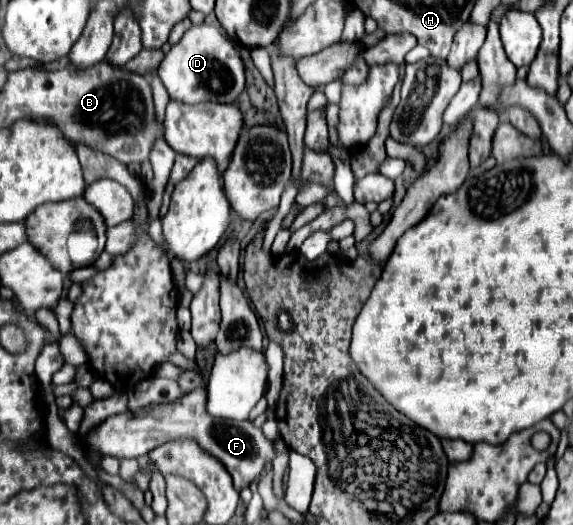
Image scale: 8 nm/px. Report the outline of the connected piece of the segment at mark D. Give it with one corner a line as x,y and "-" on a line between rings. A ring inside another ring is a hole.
200,24
192,26
178,44
164,56
158,66
158,76
164,82
170,100
198,104
198,102
220,102
232,104
244,90
244,64
232,40
218,28

